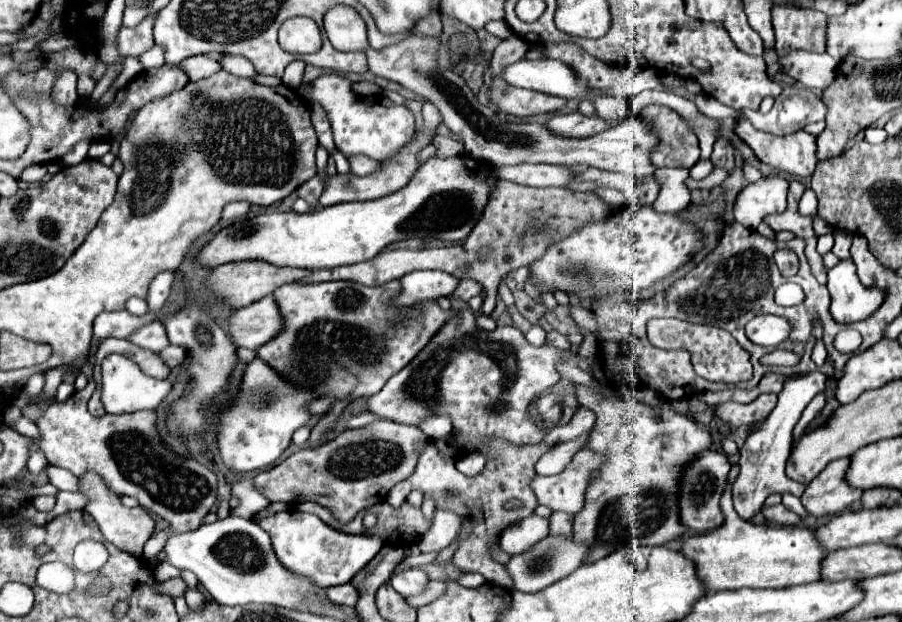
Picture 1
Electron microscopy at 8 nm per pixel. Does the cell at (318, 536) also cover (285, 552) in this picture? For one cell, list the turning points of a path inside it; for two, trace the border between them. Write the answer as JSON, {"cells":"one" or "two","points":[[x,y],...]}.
{"cells":"one","points":[[290,559]]}

